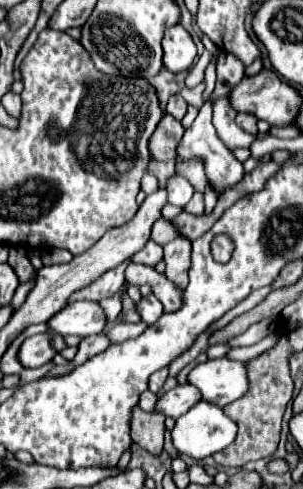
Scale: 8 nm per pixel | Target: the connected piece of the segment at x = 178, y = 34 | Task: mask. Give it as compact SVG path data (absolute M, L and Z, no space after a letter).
M181 24L167 30L163 38L163 52L165 52L163 66L173 74L189 70L197 56L195 42L191 40L189 32Z

